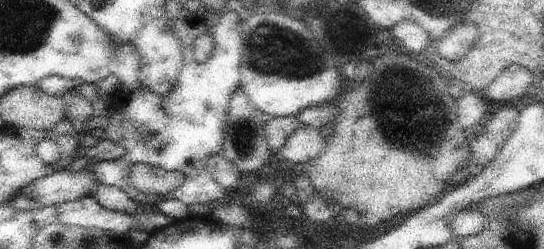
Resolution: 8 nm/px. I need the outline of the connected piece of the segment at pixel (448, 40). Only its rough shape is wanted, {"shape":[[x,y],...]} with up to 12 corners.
{"shape":[[473,23],[458,24],[437,43],[444,59],[461,60],[479,39]]}

